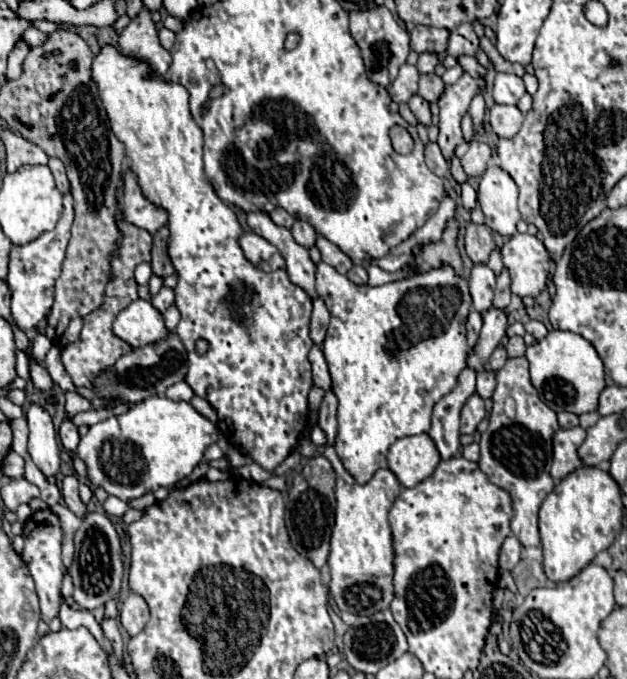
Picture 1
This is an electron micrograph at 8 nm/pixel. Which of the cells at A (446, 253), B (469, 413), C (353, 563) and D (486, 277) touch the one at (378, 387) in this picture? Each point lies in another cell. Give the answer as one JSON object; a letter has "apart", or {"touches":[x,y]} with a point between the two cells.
{"A":{"touches":[440,266]},"B":"apart","C":{"touches":[350,472]},"D":{"touches":[469,290]}}

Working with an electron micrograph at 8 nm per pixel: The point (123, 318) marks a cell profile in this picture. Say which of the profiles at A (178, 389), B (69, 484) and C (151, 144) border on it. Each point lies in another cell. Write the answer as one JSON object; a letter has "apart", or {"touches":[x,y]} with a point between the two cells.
{"A":"apart","B":"apart","C":{"touches":[151,342]}}

